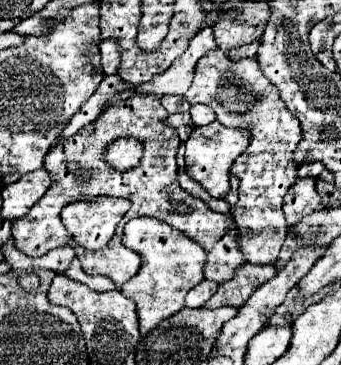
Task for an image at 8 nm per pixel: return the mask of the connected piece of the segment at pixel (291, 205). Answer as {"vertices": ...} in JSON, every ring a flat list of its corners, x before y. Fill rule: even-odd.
{"vertices":[[313,178,297,180,283,196,283,212,289,226,299,224,307,214,317,212,317,210,323,210,323,204,315,190]]}

